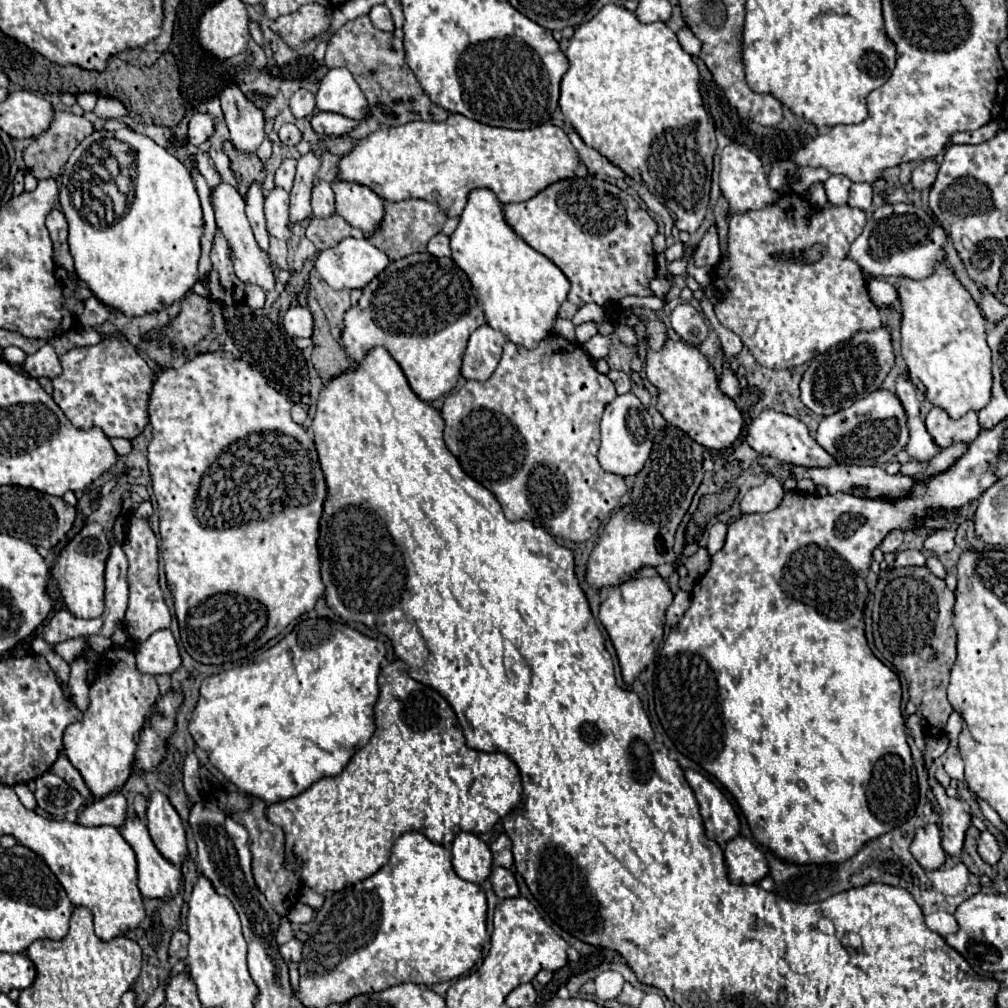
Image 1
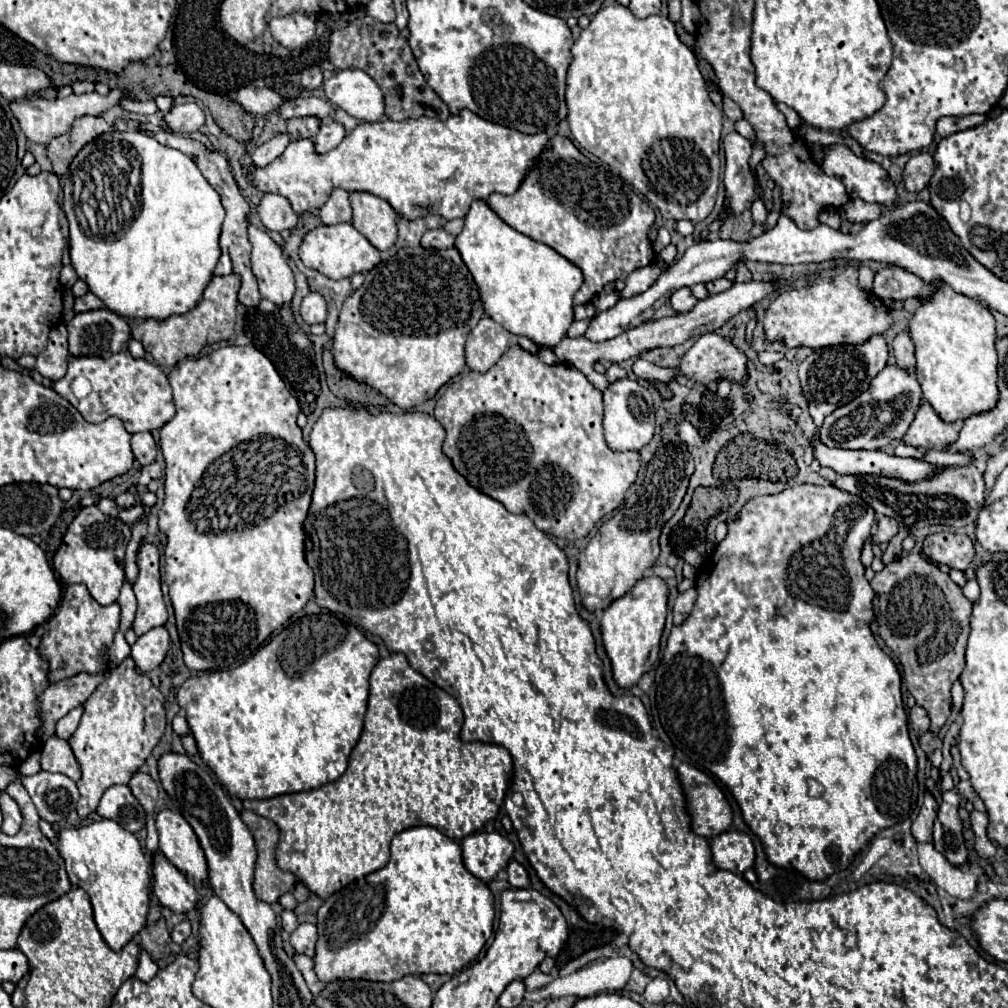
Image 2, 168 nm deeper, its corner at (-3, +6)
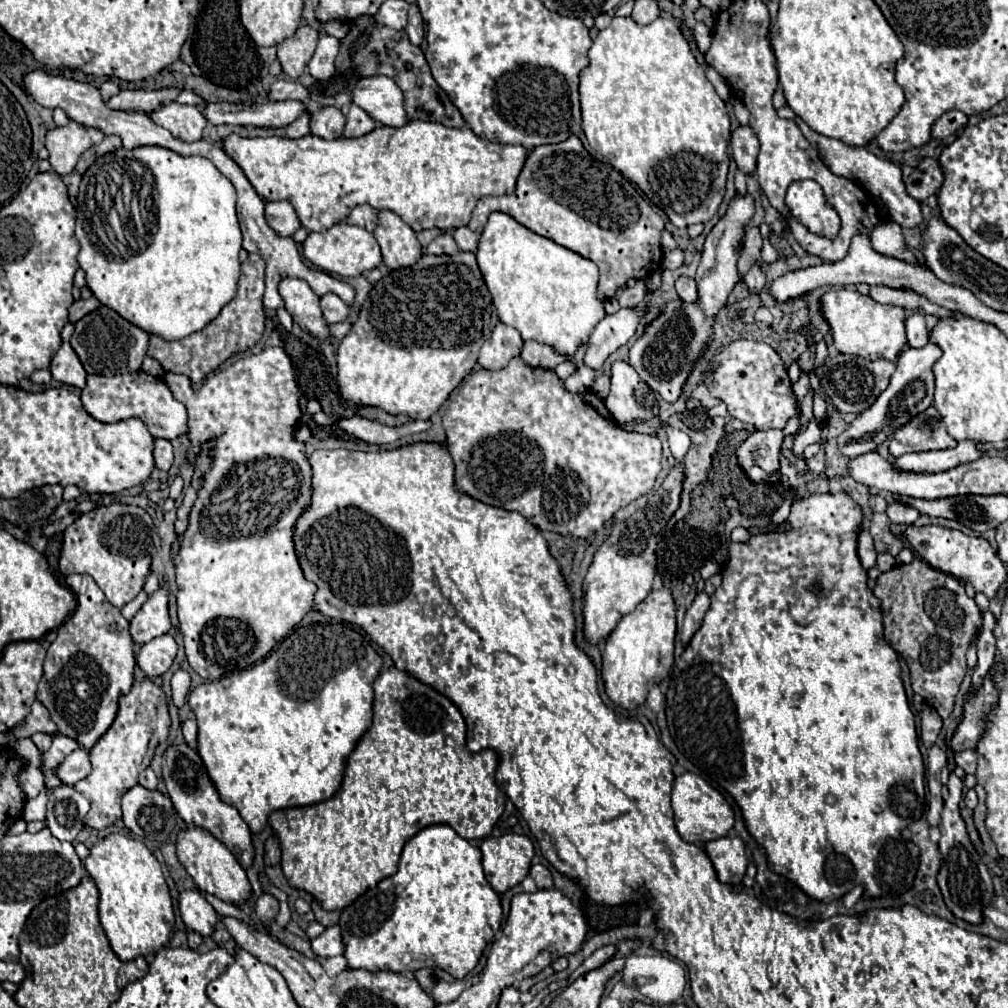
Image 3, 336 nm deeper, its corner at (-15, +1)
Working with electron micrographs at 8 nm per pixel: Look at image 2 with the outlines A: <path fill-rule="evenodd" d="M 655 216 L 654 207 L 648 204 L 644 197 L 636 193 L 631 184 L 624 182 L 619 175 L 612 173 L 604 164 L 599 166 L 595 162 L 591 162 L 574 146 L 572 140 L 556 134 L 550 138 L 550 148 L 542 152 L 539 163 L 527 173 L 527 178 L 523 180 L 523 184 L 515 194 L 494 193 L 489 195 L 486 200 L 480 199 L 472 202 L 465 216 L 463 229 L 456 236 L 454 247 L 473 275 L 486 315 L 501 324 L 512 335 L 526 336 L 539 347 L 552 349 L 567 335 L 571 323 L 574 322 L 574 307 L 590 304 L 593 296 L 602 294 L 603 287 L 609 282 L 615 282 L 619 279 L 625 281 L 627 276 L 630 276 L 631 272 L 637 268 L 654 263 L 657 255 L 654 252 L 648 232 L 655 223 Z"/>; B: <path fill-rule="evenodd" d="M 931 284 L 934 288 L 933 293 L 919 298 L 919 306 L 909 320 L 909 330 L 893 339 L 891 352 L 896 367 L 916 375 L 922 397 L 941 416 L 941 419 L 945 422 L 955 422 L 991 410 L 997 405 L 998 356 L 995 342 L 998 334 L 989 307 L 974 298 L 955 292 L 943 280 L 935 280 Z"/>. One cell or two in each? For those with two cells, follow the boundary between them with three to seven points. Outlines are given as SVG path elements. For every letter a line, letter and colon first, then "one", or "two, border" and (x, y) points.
A: two, border (486, 200), (512, 227), (552, 247), (580, 271), (583, 281), (572, 298), (573, 307)
B: two, border (908, 331), (914, 346), (914, 372)

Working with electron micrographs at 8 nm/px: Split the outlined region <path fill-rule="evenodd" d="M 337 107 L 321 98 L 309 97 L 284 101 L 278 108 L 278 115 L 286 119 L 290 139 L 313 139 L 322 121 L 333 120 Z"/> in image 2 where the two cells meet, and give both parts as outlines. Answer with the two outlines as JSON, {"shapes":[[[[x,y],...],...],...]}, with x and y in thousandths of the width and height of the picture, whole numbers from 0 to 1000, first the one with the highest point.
{"shapes":[[[[307,96],[289,98],[282,100],[276,107],[276,114],[281,118],[288,119],[289,117],[298,116],[313,116],[316,120],[330,119],[334,106],[318,97]]],[[[313,116],[289,117],[284,121],[284,132],[287,132],[288,138],[291,139],[311,138],[319,123],[319,120]]]]}

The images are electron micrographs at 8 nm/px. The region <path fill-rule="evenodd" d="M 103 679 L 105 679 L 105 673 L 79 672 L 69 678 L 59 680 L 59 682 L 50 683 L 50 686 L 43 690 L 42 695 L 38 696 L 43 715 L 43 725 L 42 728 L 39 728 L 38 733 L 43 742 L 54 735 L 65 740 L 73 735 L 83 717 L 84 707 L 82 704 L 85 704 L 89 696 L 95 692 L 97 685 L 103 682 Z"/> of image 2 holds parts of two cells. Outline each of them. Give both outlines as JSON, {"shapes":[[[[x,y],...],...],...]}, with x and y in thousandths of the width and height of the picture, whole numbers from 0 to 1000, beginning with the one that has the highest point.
{"shapes":[[[[78,667],[59,677],[50,678],[43,685],[42,689],[38,690],[43,709],[43,719],[38,727],[43,736],[55,729],[56,719],[63,710],[74,701],[84,698],[102,674],[104,668]]],[[[82,700],[74,701],[69,704],[68,707],[63,710],[63,712],[59,714],[59,717],[57,717],[55,729],[64,734],[68,733],[68,731],[74,726],[75,722],[78,721],[78,716],[82,711],[82,706]]]]}

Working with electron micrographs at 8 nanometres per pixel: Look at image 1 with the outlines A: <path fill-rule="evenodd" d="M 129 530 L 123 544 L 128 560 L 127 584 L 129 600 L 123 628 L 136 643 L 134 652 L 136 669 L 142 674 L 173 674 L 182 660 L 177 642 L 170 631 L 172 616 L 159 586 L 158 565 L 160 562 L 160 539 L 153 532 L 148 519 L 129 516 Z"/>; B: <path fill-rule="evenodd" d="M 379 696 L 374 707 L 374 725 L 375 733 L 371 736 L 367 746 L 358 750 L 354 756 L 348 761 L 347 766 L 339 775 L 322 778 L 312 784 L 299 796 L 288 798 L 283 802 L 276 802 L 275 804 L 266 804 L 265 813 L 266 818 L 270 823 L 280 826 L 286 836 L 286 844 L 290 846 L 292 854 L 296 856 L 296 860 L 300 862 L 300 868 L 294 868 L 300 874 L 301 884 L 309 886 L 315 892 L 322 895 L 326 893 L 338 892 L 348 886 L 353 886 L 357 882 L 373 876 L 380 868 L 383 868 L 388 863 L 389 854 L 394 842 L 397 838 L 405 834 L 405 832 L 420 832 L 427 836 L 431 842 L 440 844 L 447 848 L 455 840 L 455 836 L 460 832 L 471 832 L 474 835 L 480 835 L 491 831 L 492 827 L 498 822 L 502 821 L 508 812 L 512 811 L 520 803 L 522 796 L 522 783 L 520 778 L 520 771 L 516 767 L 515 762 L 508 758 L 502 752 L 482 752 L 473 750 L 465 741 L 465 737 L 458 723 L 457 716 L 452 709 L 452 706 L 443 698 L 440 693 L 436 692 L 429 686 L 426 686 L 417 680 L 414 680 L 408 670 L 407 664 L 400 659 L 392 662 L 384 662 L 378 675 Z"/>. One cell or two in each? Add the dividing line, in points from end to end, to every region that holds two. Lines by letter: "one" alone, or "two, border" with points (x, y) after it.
A: two, border (168, 629), (157, 629), (144, 641), (137, 643)
B: one

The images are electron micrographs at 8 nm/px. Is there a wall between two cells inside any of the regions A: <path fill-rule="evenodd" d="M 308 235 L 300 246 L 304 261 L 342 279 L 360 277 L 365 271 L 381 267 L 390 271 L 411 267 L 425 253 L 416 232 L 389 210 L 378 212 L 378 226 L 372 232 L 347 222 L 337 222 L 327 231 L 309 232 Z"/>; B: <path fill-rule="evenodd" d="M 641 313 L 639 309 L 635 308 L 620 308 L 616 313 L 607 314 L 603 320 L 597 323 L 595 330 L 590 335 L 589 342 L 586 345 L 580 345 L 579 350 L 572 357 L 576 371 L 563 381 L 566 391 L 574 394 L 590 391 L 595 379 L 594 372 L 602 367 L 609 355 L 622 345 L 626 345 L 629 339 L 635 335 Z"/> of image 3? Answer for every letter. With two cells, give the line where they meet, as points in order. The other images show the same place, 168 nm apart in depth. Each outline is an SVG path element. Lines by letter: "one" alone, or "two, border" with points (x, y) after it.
A: two, border (372, 231), (372, 235), (379, 247), (383, 266)
B: two, border (586, 345), (581, 360), (593, 372)

